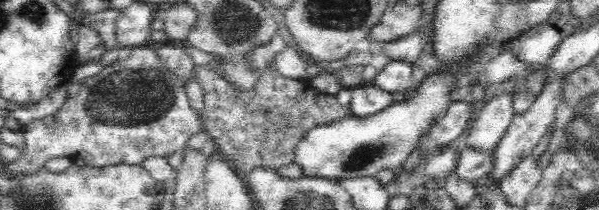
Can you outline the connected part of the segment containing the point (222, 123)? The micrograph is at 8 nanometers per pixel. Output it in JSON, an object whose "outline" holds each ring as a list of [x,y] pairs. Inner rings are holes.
{"outline":[[[267,63],[253,89],[246,92],[228,84],[210,65],[194,65],[194,75],[205,98],[203,130],[213,139],[215,152],[224,162],[232,164],[234,172],[244,180],[255,167],[277,171],[289,166],[297,143],[310,129],[350,115],[350,107],[342,107],[335,96],[319,93],[310,81],[283,77],[271,63]]]}

